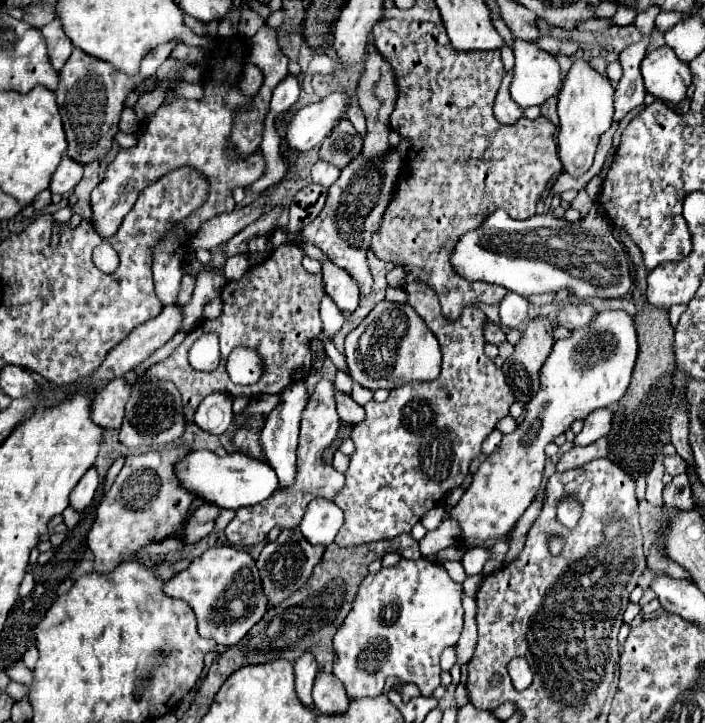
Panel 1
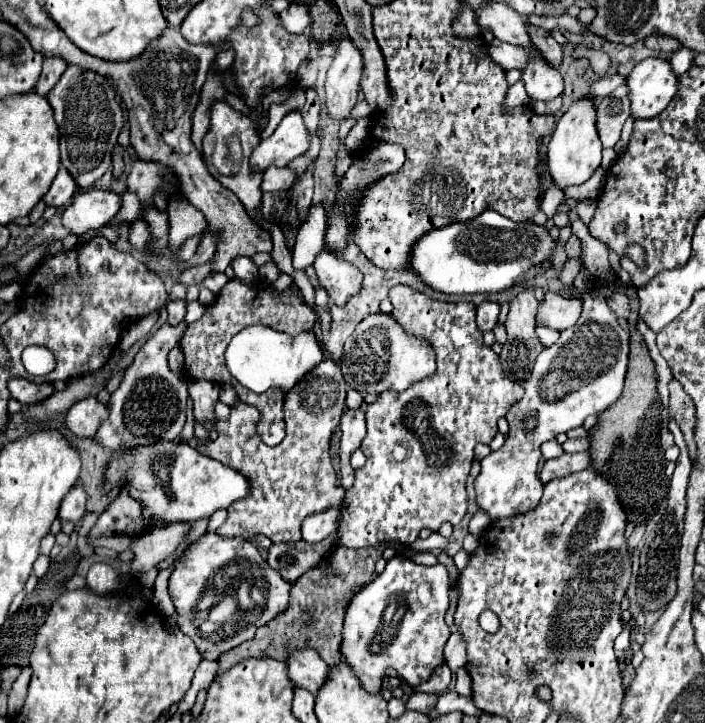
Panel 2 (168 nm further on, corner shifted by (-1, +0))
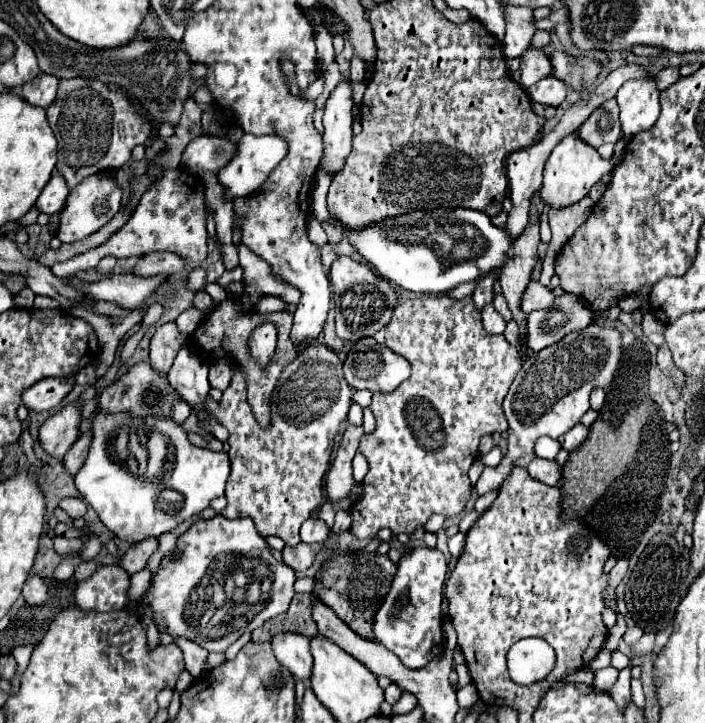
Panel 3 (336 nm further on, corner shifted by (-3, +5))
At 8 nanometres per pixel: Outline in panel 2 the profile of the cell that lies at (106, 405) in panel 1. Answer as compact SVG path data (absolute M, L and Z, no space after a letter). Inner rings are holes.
M91 396L77 402L67 412L65 426L77 436L93 436L93 432L97 432L101 420L105 420L107 414L109 414L109 404L99 402L95 396Z

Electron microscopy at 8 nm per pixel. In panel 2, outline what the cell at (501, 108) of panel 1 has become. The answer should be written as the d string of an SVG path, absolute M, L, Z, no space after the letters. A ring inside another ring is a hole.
M519 80L517 84L509 86L507 96L505 96L505 108L507 108L507 110L511 110L511 108L515 108L515 106L525 106L525 104L529 104L529 96L525 94L523 82Z

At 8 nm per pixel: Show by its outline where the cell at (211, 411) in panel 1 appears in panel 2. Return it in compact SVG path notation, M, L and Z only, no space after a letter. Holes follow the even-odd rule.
M193 380L189 382L189 396L193 400L193 414L201 424L215 422L215 406L219 402L219 384L207 380Z

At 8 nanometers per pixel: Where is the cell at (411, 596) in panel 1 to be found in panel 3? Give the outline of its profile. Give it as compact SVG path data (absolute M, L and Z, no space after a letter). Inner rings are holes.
M413 549L399 561L391 591L375 615L373 631L377 641L385 645L391 653L395 653L401 663L409 669L425 667L435 647L445 645L441 629L441 601L445 575L447 563L439 549Z

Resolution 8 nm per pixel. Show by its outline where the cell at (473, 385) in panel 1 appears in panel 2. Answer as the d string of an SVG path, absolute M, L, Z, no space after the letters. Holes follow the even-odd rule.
M397 284L391 288L389 292L389 300L391 304L395 306L393 308L393 316L395 320L411 334L415 336L421 336L425 340L429 340L429 344L435 348L437 352L437 374L413 384L411 388L403 390L403 392L393 392L393 390L385 390L379 394L379 398L367 406L367 436L363 438L361 442L361 450L363 454L367 456L367 462L363 468L357 468L355 470L355 482L353 486L347 490L345 494L345 500L343 500L343 506L341 506L341 524L339 524L339 530L337 530L337 538L339 538L339 544L343 546L349 546L349 548L367 548L367 546L375 546L379 542L389 542L389 540L401 540L405 544L411 544L417 540L417 534L421 528L429 528L429 530L439 530L439 526L443 522L451 522L453 526L461 522L461 518L465 516L465 510L467 510L467 492L465 492L465 480L469 476L469 470L471 470L471 462L473 462L473 448L475 444L483 442L483 444L489 444L493 440L493 436L497 434L497 420L501 416L507 414L507 410L517 402L521 400L523 396L523 386L511 382L505 374L503 374L503 368L501 368L501 362L499 362L499 356L487 348L483 344L483 332L477 328L475 324L475 306L471 302L441 302L441 300L433 300L429 298L427 294L415 290L415 288L409 288L409 286L403 286L403 284Z

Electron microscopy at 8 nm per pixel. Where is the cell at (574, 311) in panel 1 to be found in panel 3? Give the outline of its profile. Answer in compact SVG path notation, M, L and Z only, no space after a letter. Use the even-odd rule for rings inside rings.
M531 281L523 293L523 311L531 313L535 309L549 309L553 301L555 295L547 287L543 287L539 281Z

